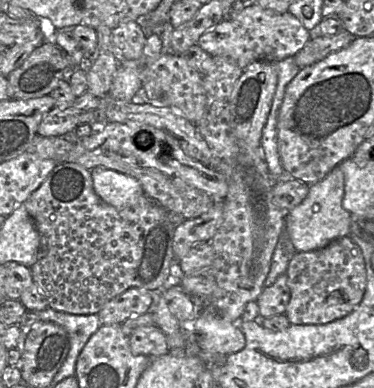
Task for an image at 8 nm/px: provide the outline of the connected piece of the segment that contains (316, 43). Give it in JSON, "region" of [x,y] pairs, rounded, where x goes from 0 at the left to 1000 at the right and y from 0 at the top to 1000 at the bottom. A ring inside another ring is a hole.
{"region":[[[922,75],[901,90],[834,98],[786,144],[789,160],[802,175],[837,168],[885,137],[928,121],[944,101],[947,93]]]}

